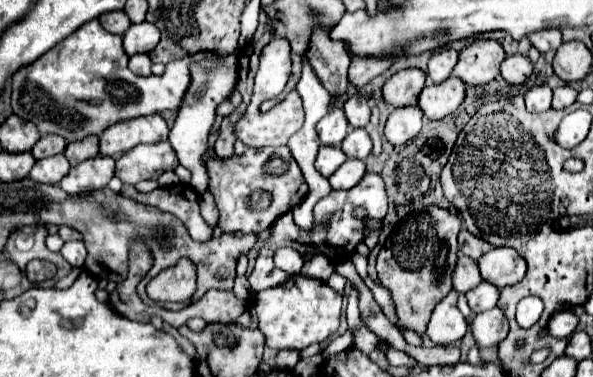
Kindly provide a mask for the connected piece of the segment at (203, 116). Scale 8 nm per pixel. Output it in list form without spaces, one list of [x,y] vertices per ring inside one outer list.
[[[230,54],[230,58],[218,56],[214,62],[202,62],[202,64],[194,66],[190,90],[176,114],[176,122],[168,136],[170,146],[178,156],[178,162],[190,170],[190,174],[192,174],[190,186],[198,194],[204,194],[210,184],[210,176],[208,176],[208,168],[206,168],[206,160],[204,160],[204,156],[208,152],[208,134],[210,134],[210,128],[216,118],[216,106],[224,98],[228,98],[228,94],[232,92],[232,88],[236,84],[236,62],[238,62],[238,56]]]

